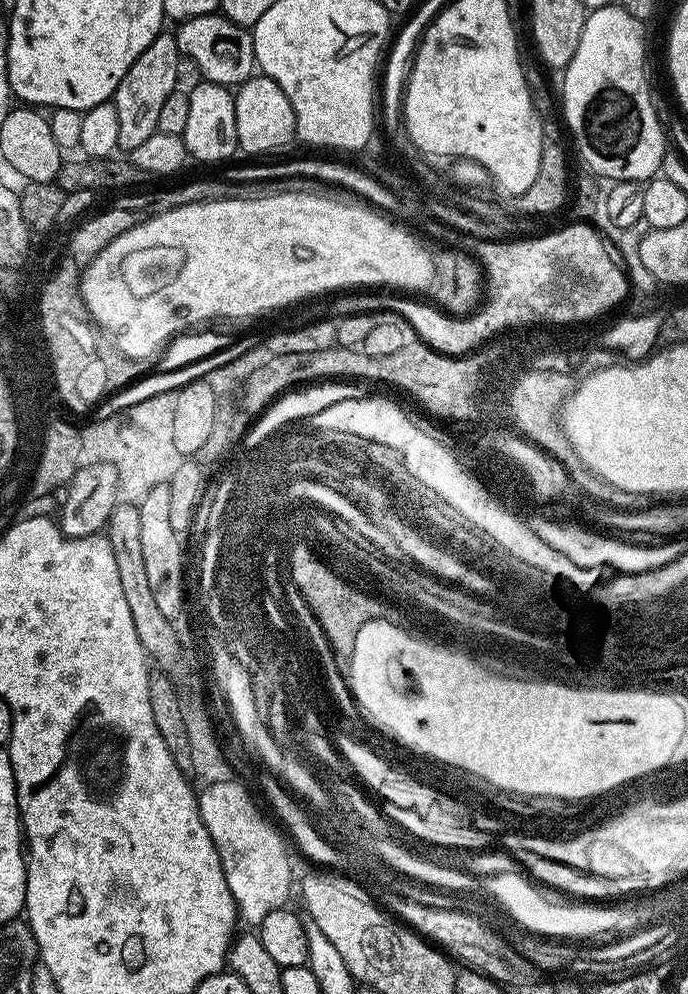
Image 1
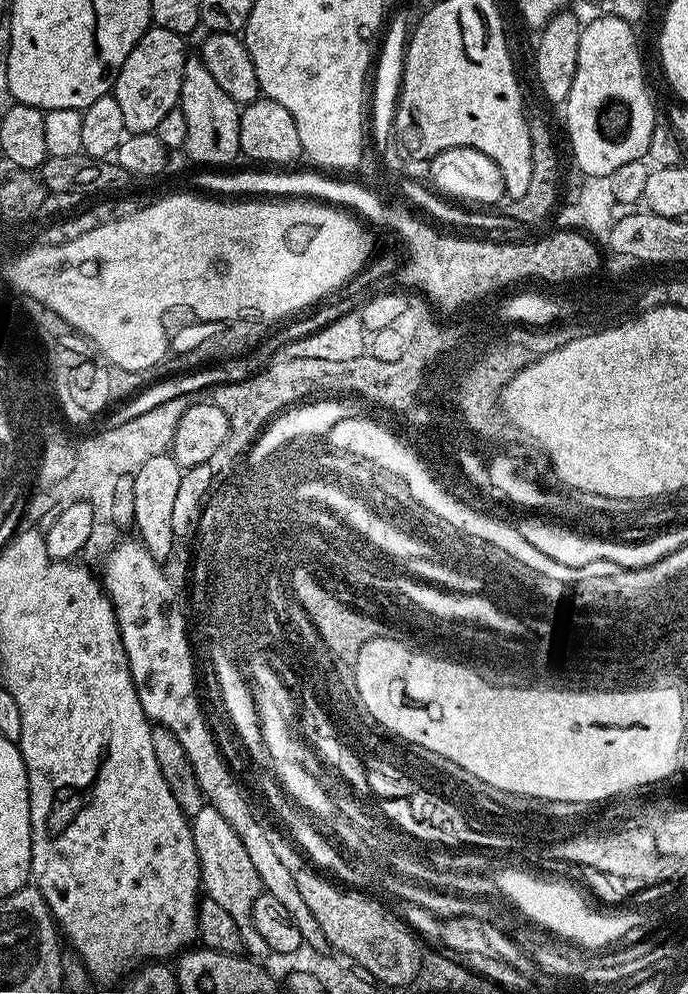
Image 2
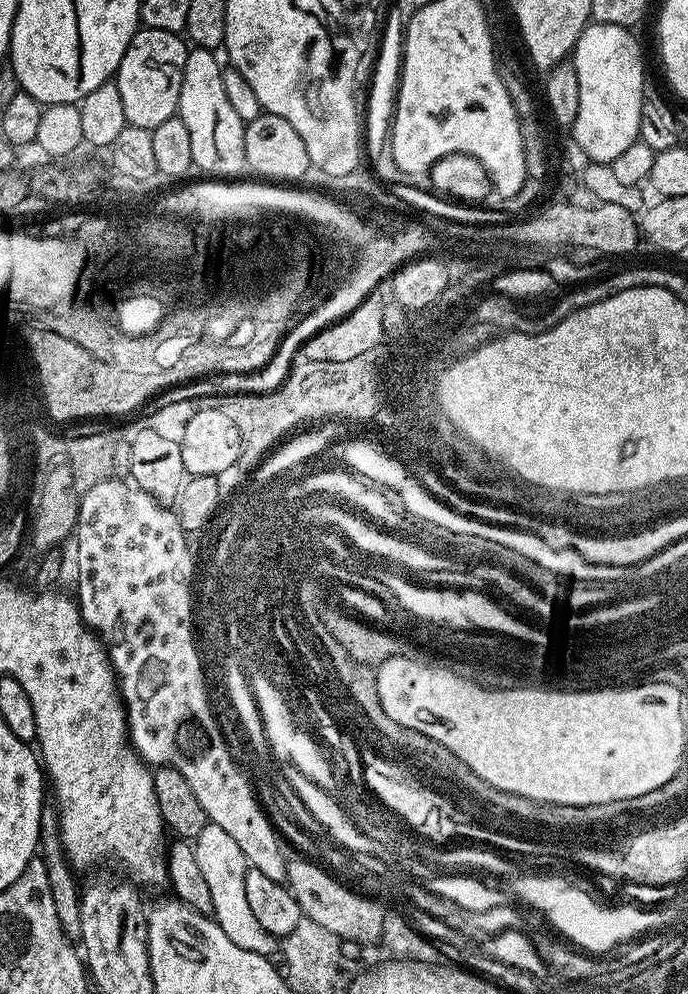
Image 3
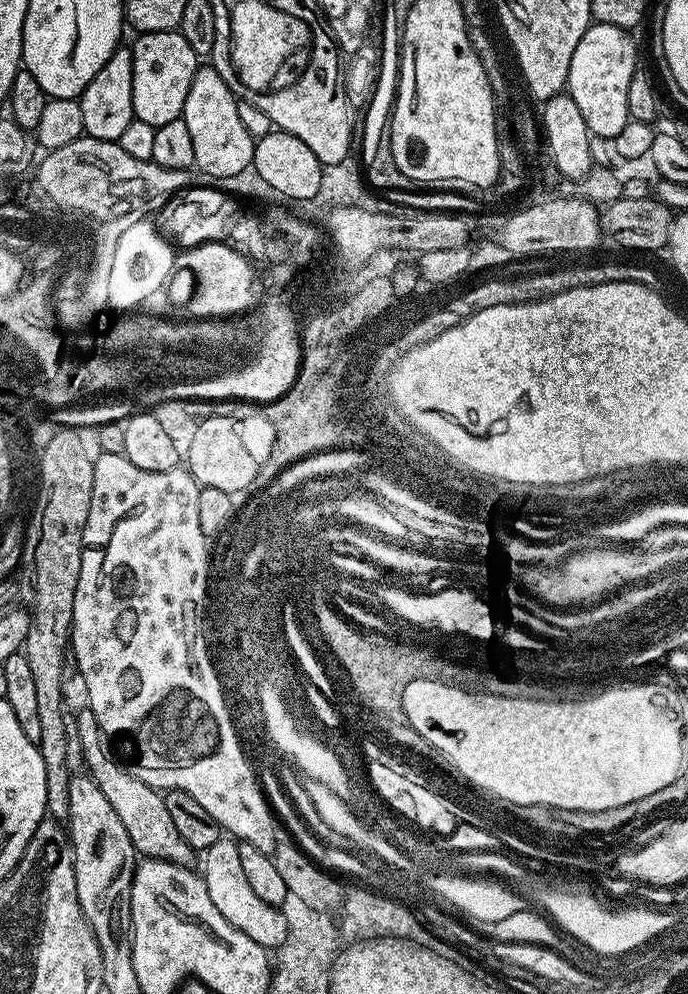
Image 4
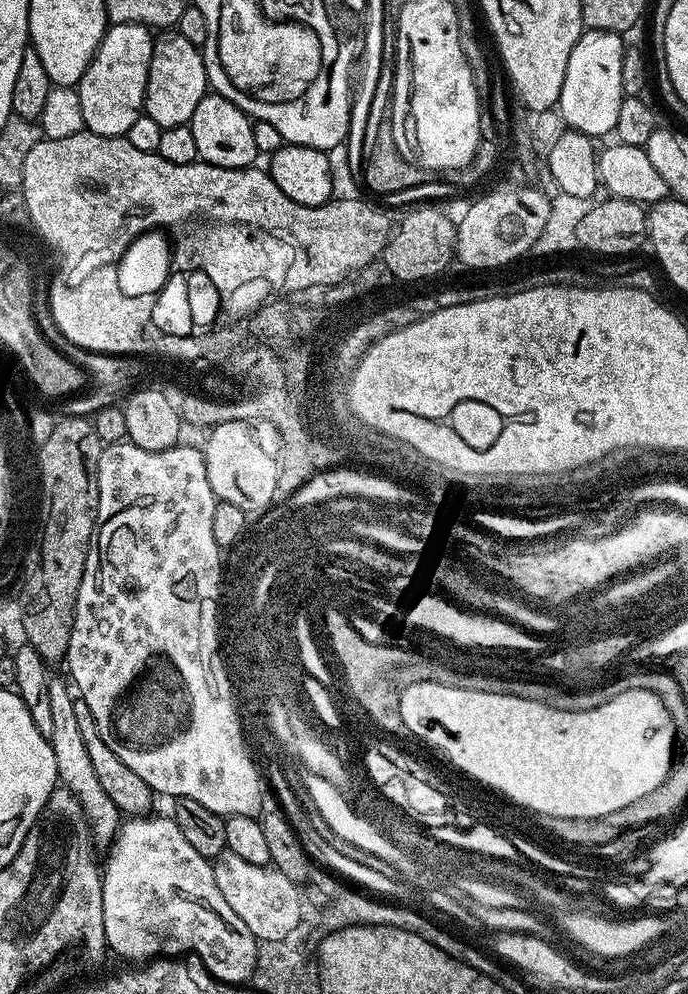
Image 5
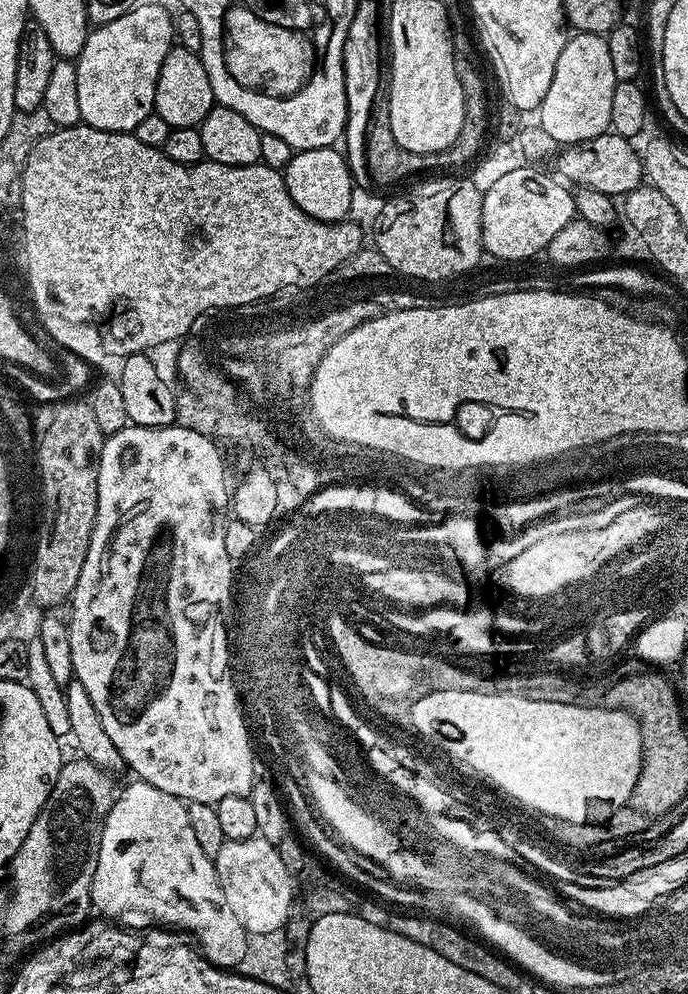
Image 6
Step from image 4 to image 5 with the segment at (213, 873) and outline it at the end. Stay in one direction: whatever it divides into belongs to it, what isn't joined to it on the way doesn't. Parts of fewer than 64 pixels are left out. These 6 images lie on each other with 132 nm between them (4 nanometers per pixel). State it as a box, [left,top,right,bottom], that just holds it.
[212,850,302,941]

